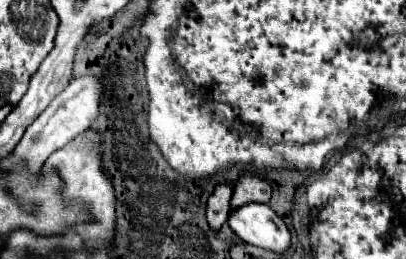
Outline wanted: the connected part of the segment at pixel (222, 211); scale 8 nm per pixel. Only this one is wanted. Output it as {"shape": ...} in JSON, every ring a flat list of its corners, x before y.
{"shape":[[219,184,211,194,207,202,207,224,211,226,211,230,221,230,221,226,227,222,231,194,233,194,233,188,227,184]]}

